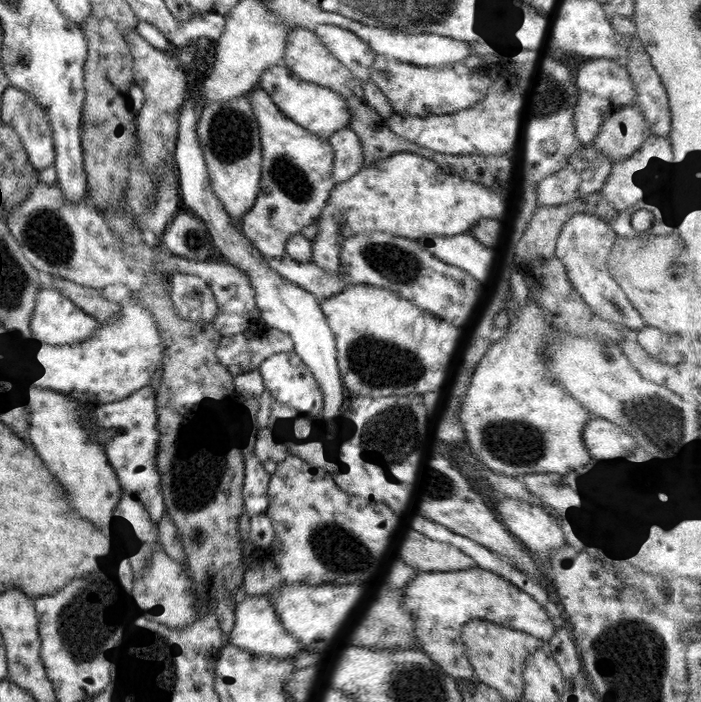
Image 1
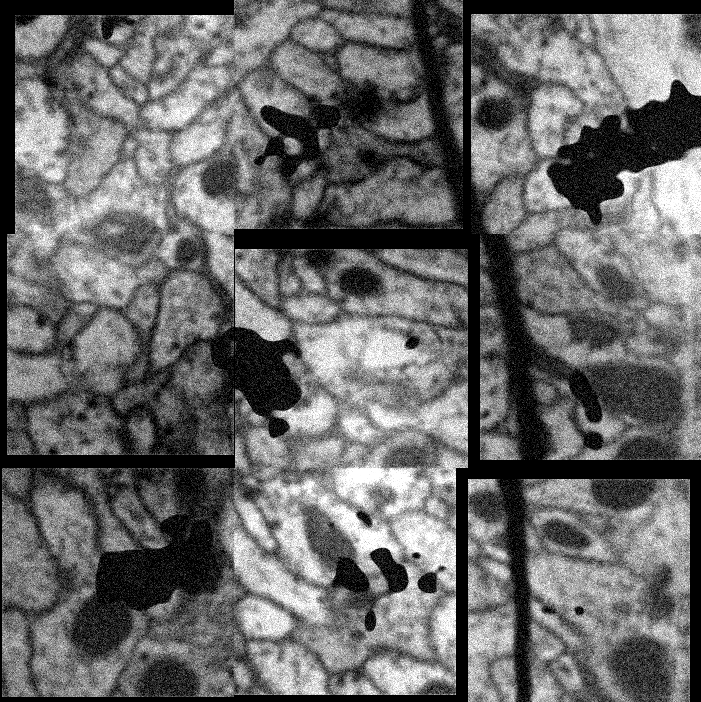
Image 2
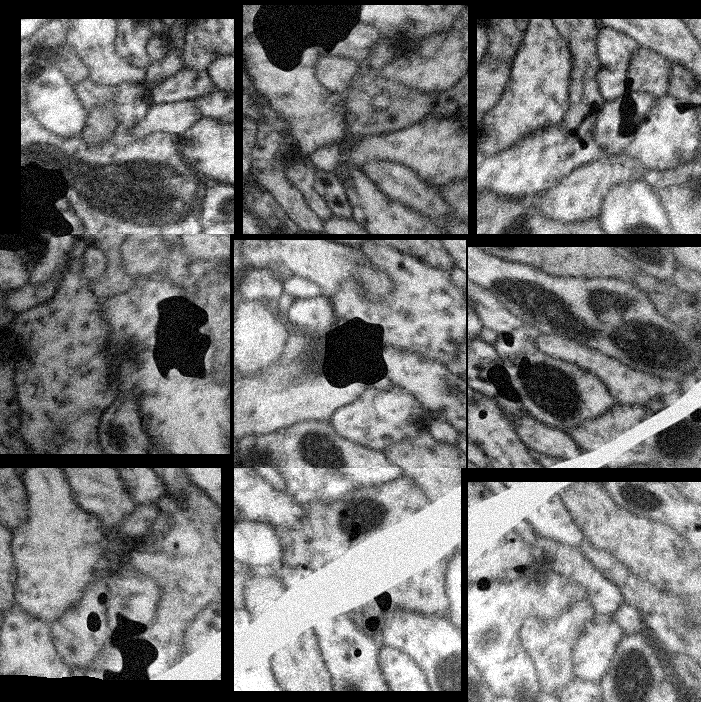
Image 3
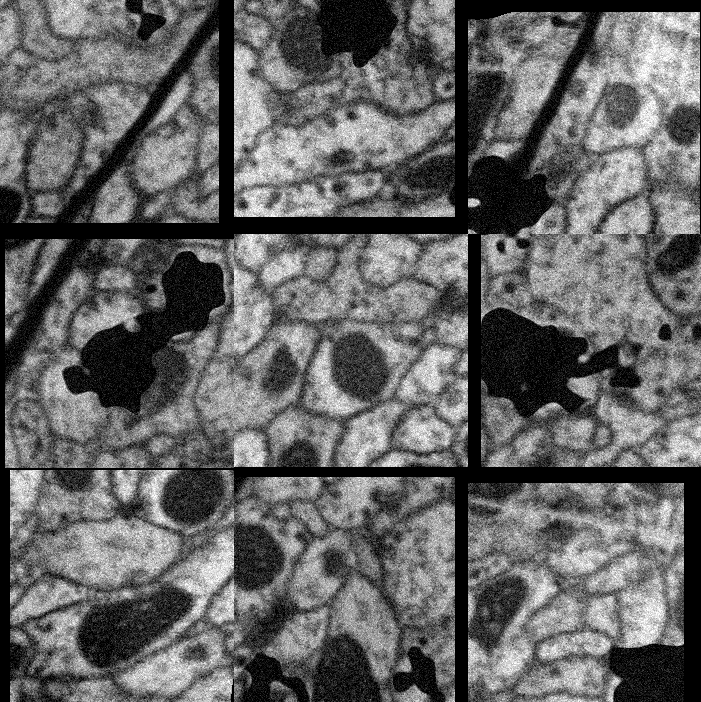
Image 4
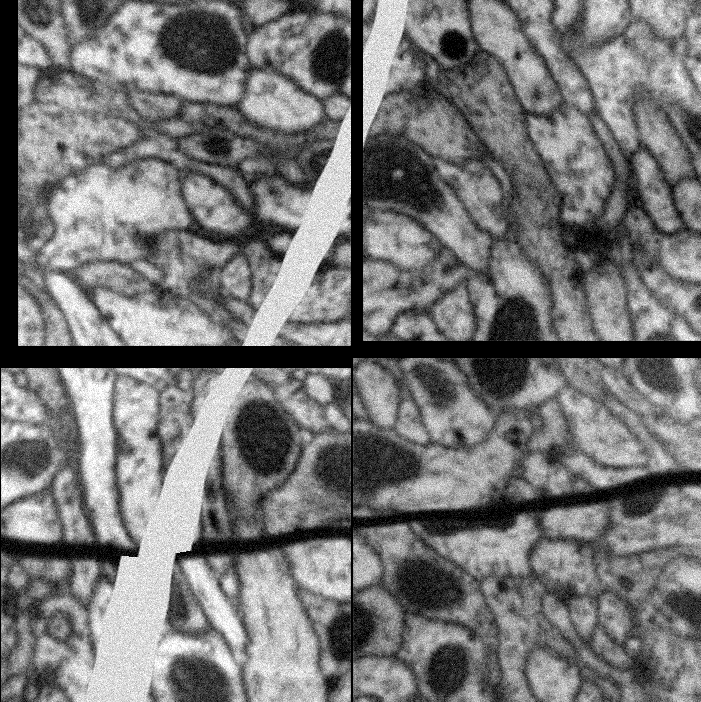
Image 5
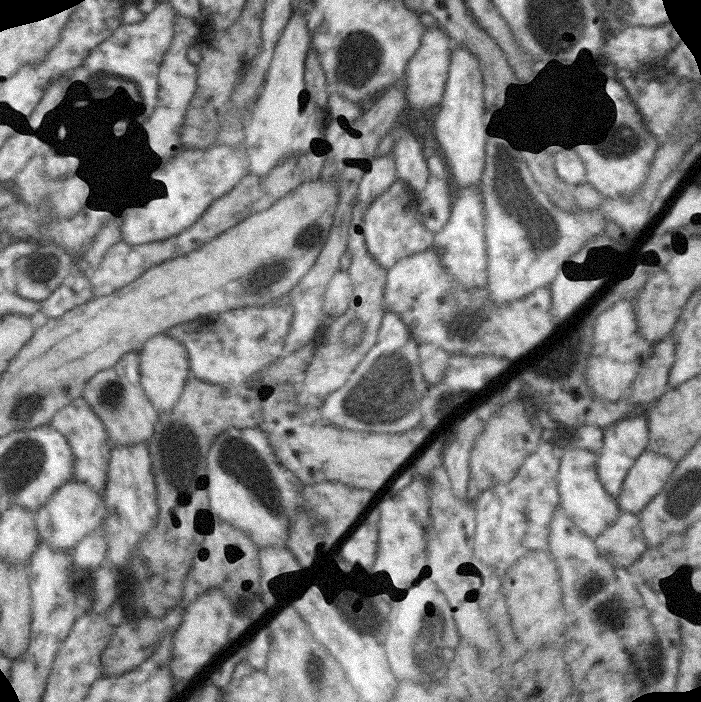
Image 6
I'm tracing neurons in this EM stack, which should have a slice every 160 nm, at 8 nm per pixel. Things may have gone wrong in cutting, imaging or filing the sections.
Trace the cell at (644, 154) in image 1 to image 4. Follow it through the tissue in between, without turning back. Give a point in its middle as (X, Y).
(643, 608)

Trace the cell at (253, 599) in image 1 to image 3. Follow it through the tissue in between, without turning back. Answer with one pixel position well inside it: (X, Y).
(251, 543)

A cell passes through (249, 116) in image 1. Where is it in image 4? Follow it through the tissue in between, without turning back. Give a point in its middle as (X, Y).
(106, 319)

